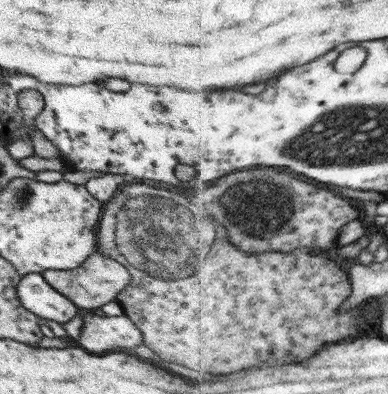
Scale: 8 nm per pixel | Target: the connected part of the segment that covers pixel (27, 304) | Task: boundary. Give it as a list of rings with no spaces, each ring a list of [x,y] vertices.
[[[42,273],[24,274],[18,282],[17,294],[21,304],[41,320],[55,320],[63,325],[81,309],[66,296],[59,294]]]

